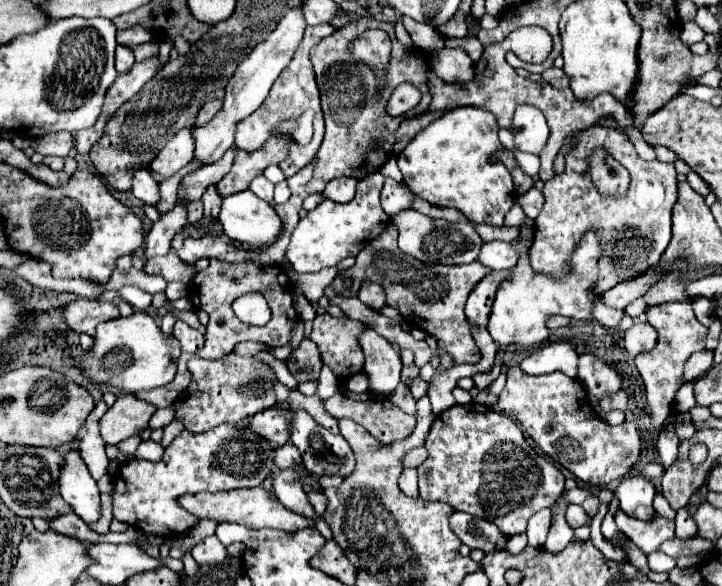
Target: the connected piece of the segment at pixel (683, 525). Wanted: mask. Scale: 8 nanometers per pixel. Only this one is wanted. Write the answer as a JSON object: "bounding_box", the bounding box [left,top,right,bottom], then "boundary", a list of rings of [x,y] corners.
{"bounding_box":[675,506,697,540],"boundary":[[[689,506],[677,510],[675,516],[675,536],[685,540],[685,538],[695,538],[697,536],[697,526],[689,514]]]}

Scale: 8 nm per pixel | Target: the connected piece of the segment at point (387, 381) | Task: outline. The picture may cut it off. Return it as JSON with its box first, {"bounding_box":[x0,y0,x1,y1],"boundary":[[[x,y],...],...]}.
{"bounding_box":[359,328,401,396],"boundary":[[[365,328],[359,334],[359,344],[365,354],[365,372],[369,374],[369,386],[375,394],[389,396],[401,376],[401,356],[395,352],[391,342],[379,336],[373,328]]]}

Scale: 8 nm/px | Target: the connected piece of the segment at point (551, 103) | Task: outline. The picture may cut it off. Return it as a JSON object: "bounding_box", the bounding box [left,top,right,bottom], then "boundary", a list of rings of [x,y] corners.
{"bounding_box":[429,42,631,182],"boundary":[[[507,42],[485,46],[483,56],[475,64],[475,80],[471,80],[467,84],[449,84],[431,72],[429,74],[429,90],[431,90],[433,102],[431,102],[429,110],[451,110],[451,108],[459,108],[459,106],[477,106],[477,108],[493,112],[499,126],[511,130],[511,116],[513,116],[513,110],[519,102],[533,104],[533,106],[541,108],[545,112],[545,118],[547,118],[547,124],[551,130],[547,146],[543,148],[543,154],[539,154],[539,160],[541,160],[539,178],[543,182],[547,182],[547,178],[553,176],[553,158],[557,156],[559,148],[563,146],[563,140],[569,134],[595,126],[595,120],[599,120],[605,114],[611,114],[615,120],[619,120],[621,128],[631,126],[631,116],[629,116],[627,108],[623,106],[623,102],[615,102],[615,98],[611,98],[611,94],[599,94],[599,98],[593,98],[591,102],[579,102],[571,94],[569,88],[559,92],[551,84],[547,84],[543,78],[541,80],[527,80],[527,78],[517,76],[515,68],[511,68],[505,60],[507,52],[509,52]]]}

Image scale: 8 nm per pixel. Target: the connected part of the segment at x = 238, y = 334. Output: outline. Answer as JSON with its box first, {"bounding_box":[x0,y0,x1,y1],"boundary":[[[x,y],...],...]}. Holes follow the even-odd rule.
{"bounding_box":[191,260,297,358],"boundary":[[[211,260],[207,270],[197,272],[197,276],[191,280],[191,286],[193,286],[193,306],[209,314],[209,326],[205,328],[205,346],[197,354],[199,358],[221,358],[223,354],[229,354],[235,348],[235,344],[243,340],[257,340],[267,346],[285,346],[289,342],[291,326],[295,324],[295,314],[297,314],[293,306],[293,286],[287,274],[281,274],[277,266],[259,266],[253,262],[229,264],[221,260]],[[241,290],[259,290],[265,296],[273,314],[265,326],[261,328],[249,326],[235,316],[229,300],[237,300]]]}

